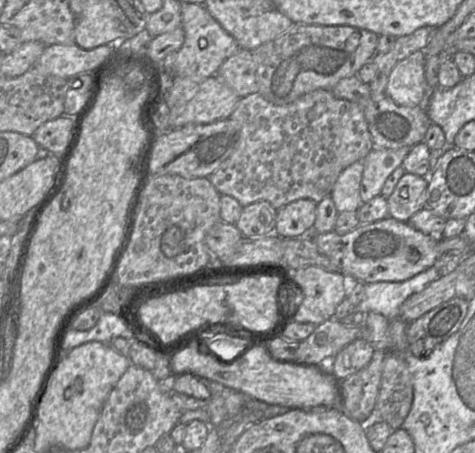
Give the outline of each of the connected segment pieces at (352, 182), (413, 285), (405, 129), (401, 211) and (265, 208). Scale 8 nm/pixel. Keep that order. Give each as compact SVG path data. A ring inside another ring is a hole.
M363 160L356 161L345 168L338 176L330 196L339 213L357 212L363 203L360 198L363 169Z
M439 259L432 267L404 281L365 283L363 299L354 307L354 311L380 313L388 320L399 318L405 322L407 330L409 323L400 317L401 305L442 275L442 262Z
M357 75L341 79L331 92L341 98L356 103L364 113L374 148L398 149L413 147L424 140L431 121L421 106L408 107L396 104L386 93L371 95L369 83L364 83Z
M406 172L387 198L388 216L407 222L427 205L428 177Z
M260 200L243 207L236 222L244 237L263 236L275 233L277 209L265 200Z

